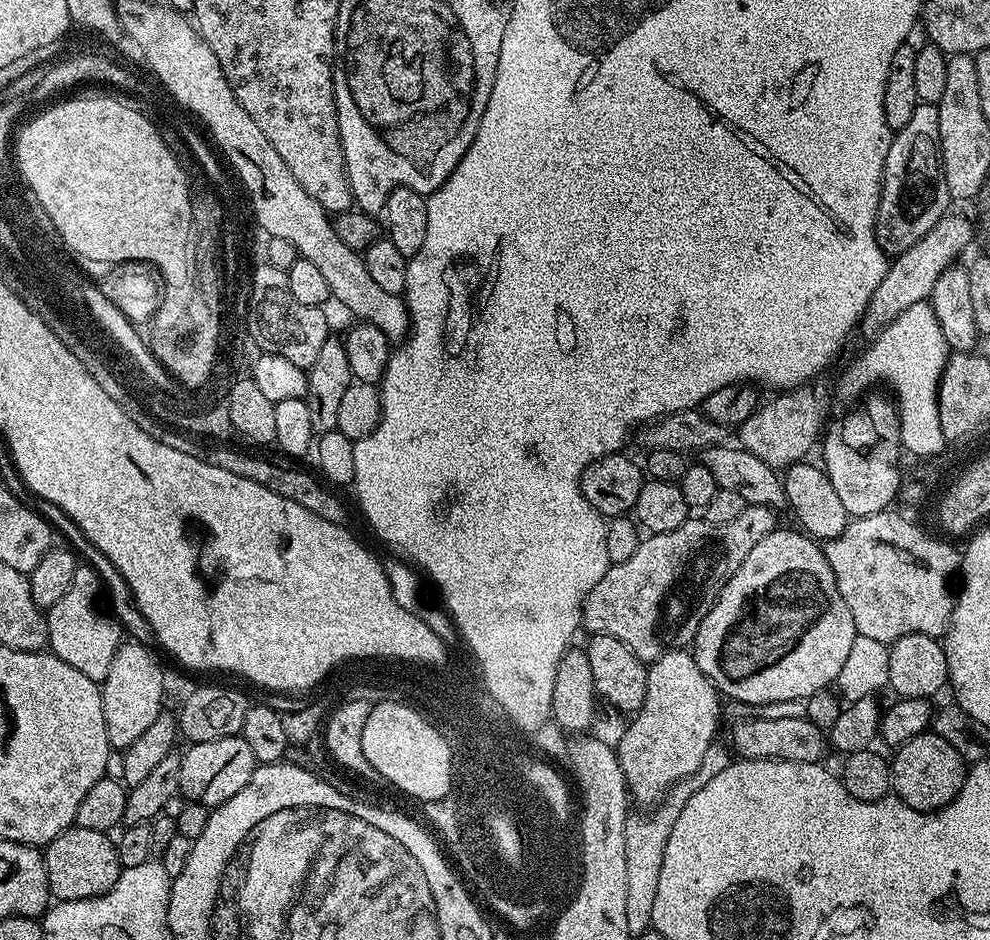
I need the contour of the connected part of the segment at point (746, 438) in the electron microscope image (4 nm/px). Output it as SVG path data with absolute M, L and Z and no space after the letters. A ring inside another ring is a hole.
M820 383L802 384L799 388L790 388L773 395L776 396L773 400L765 399L738 427L739 447L754 454L754 458L762 458L762 462L777 470L787 469L790 464L801 463L807 457L804 455L815 444L817 447L818 437L822 432L820 422L828 404L828 388Z

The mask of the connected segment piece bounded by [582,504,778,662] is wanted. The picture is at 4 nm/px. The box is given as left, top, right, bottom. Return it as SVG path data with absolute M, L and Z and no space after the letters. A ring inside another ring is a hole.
M749 504L744 507L742 514L738 514L738 518L725 522L723 526L714 526L710 522L703 520L703 518L689 518L685 524L678 526L678 530L645 535L641 539L638 550L634 550L634 554L630 554L630 558L626 558L626 562L618 562L609 566L606 574L602 574L598 586L594 586L594 590L590 590L590 594L584 599L582 609L583 627L585 629L588 627L589 633L599 634L605 632L614 638L618 638L618 642L626 642L626 646L630 646L630 650L635 656L645 662L657 660L665 652L680 650L691 645L695 641L700 620L706 618L706 614L712 609L712 603L718 598L718 594L724 588L724 583L734 574L734 570L738 570L738 566L742 566L742 562L746 562L746 554L750 554L750 550L754 550L754 546L758 546L758 542L762 542L762 538L766 538L766 534L776 531L778 521L776 521L776 516L772 512L775 511L767 504Z

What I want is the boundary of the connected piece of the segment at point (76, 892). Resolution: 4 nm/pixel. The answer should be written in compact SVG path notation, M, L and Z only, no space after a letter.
M67 828L46 845L43 854L48 891L57 901L85 900L106 894L118 882L122 871L113 837L98 830Z

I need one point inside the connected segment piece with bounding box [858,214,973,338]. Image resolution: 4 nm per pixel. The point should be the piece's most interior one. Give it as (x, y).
(910, 280)

